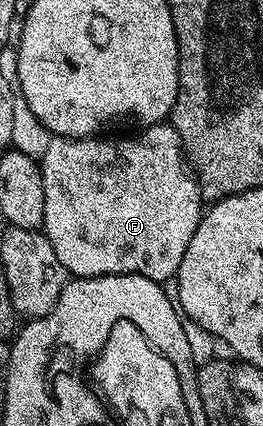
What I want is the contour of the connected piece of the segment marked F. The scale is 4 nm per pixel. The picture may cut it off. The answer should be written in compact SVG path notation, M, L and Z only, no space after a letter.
M168 122L159 123L156 127L138 130L130 139L105 139L106 137L90 137L88 139L63 139L53 137L47 151L39 160L43 177L43 233L51 241L51 249L55 249L55 257L63 264L70 276L78 279L95 277L96 275L139 275L149 283L164 284L165 279L172 280L179 269L179 261L183 261L183 253L187 253L187 244L195 237L195 229L203 214L201 188L191 174L185 158L185 150L181 148L179 133Z

